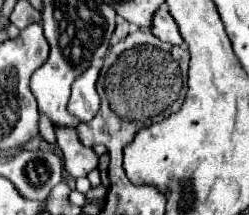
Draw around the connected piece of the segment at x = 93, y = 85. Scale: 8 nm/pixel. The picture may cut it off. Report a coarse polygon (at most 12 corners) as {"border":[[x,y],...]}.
{"border":[[99,67],[81,73],[69,99],[69,111],[91,121],[101,99]]}

